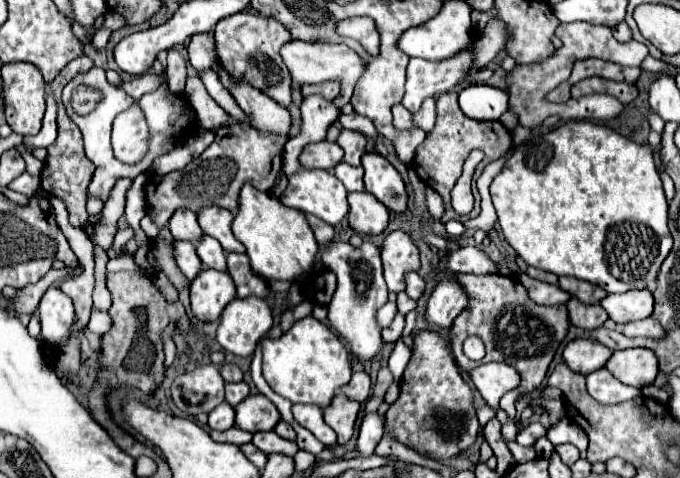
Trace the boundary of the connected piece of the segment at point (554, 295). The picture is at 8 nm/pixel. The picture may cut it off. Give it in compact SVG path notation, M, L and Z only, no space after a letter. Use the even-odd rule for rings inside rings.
M519 274L517 278L519 278L519 282L527 288L529 298L531 298L533 302L537 302L537 304L545 304L545 306L565 304L565 302L571 298L571 296L569 296L567 292L563 292L559 286L533 280L533 278L527 276L527 274Z

